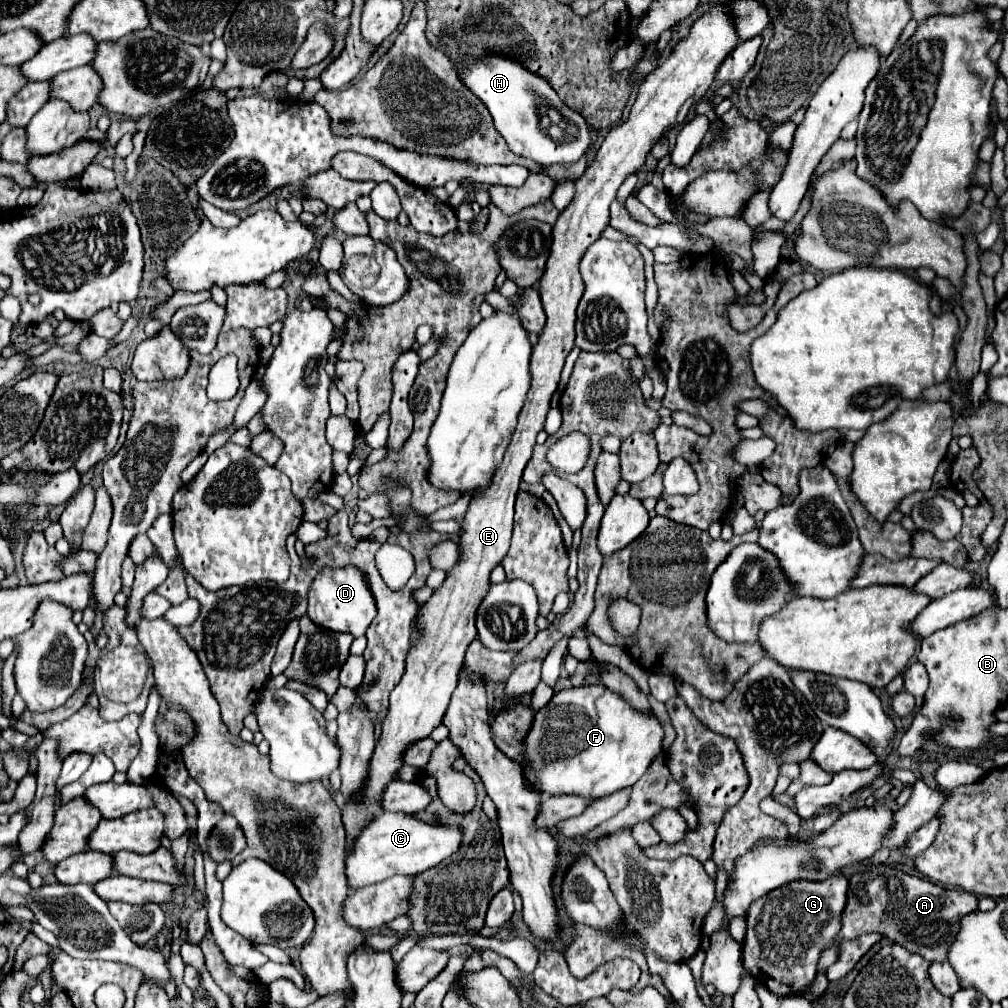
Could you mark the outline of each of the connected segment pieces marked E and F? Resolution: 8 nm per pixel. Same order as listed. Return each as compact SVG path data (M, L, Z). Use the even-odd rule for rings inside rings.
M725 2L713 6L709 14L699 16L689 28L687 38L683 38L673 48L671 56L641 82L629 118L607 134L595 156L595 162L591 162L585 174L575 182L577 192L573 202L567 206L567 210L559 214L553 226L551 254L547 260L545 274L539 282L539 294L543 296L547 322L531 354L531 390L521 408L519 422L507 446L503 464L495 472L491 486L483 492L483 496L471 500L465 520L461 522L455 568L447 572L443 584L433 590L433 596L421 606L419 616L415 618L415 632L411 634L411 648L407 654L405 674L389 696L389 714L383 722L383 732L371 758L371 780L367 780L363 800L355 804L345 804L343 808L347 842L355 840L363 826L373 820L375 814L379 814L383 788L391 780L395 780L395 770L403 766L401 758L405 748L421 738L427 738L431 730L441 724L443 714L449 706L449 698L459 680L465 650L477 636L475 614L485 594L489 592L489 574L497 564L501 564L503 556L509 550L513 528L513 504L519 492L523 470L531 458L535 438L543 430L545 416L551 408L551 396L557 390L565 358L575 346L575 310L585 290L585 284L579 274L579 262L583 258L583 252L609 226L609 206L615 200L623 180L629 174L641 170L641 166L645 164L645 156L667 130L685 122L689 108L705 96L705 92L713 84L719 64L725 60L727 52L731 52L739 42L741 40L735 34L733 18L727 12Z
M593 684L559 690L553 694L547 706L535 712L531 730L523 738L523 772L529 780L527 784L539 792L545 792L549 796L575 794L587 798L589 802L595 802L603 796L633 786L661 752L661 742L663 726L659 724L655 714L633 710L621 696L617 696L609 688Z

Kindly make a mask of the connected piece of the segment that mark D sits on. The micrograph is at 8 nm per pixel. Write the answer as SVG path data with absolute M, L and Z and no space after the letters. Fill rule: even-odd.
M325 568L311 584L307 616L321 628L351 634L353 638L359 638L367 632L375 614L377 614L375 600L369 592L365 576L355 568L339 568L339 570Z

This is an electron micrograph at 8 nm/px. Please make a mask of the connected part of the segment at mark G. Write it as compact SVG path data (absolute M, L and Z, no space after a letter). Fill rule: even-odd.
M831 876L823 882L791 882L767 896L759 898L747 914L747 940L743 942L743 966L749 974L763 986L767 986L777 996L789 996L801 992L809 986L817 974L817 962L827 948L827 944L835 942L835 936L841 928L841 914L847 904L847 878L845 876Z

